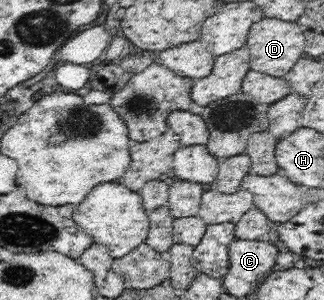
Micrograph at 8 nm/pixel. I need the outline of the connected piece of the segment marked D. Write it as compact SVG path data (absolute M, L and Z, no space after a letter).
M265 17L252 24L248 32L246 47L250 52L249 69L282 78L283 75L292 71L297 61L302 58L305 44L305 35L300 24Z

